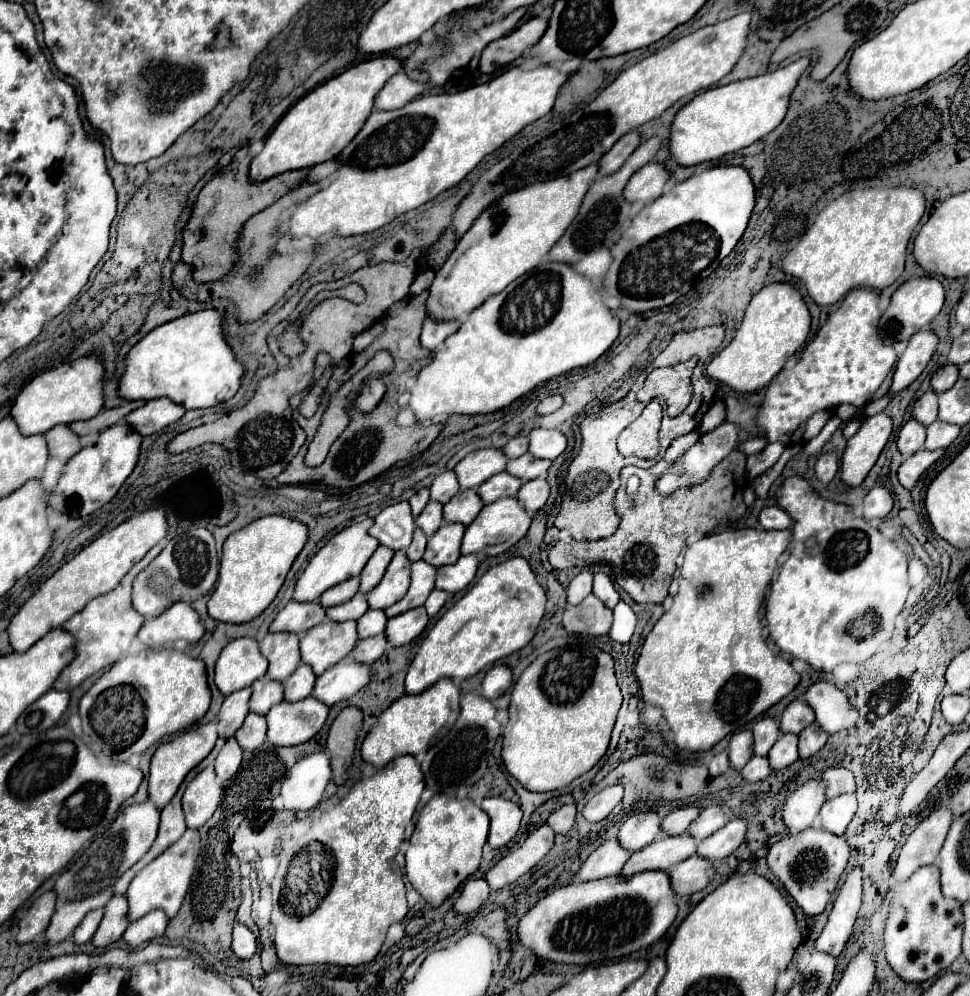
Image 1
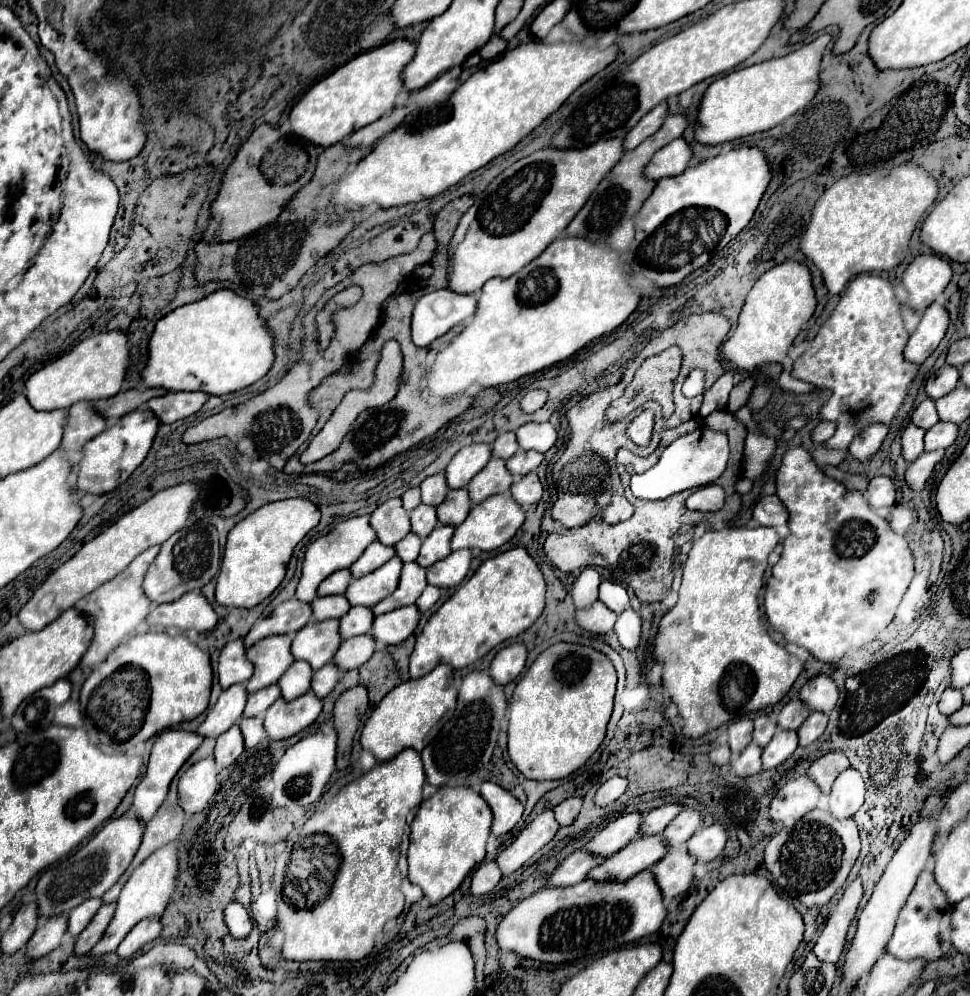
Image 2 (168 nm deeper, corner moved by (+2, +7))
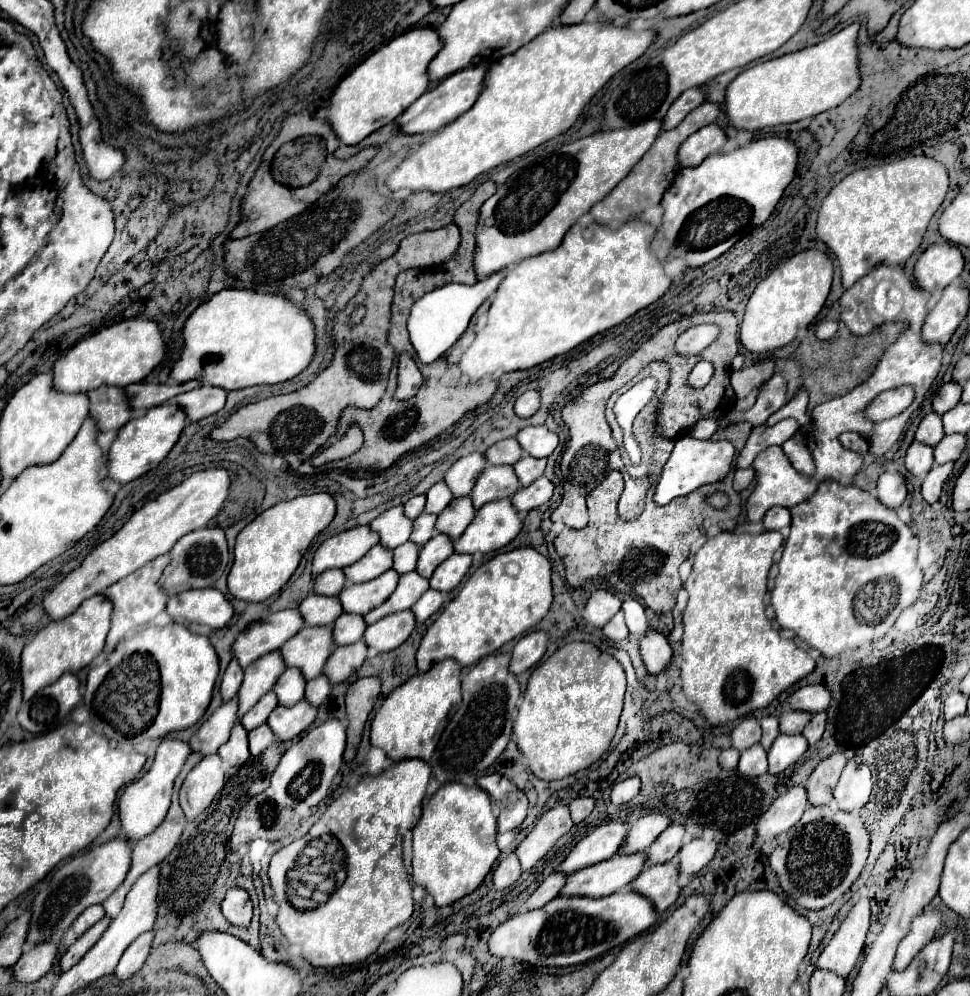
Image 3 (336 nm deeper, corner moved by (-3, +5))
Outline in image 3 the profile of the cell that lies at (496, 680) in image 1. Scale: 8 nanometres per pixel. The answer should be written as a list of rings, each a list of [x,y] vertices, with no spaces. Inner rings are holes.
[[[535,630],[535,632],[529,632],[527,636],[523,636],[513,650],[511,672],[521,674],[521,672],[529,670],[531,666],[535,666],[543,658],[547,644],[549,644],[549,634],[543,630]]]

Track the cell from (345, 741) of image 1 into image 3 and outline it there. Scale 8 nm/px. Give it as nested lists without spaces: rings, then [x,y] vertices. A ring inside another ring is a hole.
[[[377,676],[359,678],[347,690],[347,698],[345,698],[347,718],[349,718],[347,750],[345,750],[345,760],[347,762],[351,762],[355,758],[355,754],[357,754],[361,734],[363,734],[363,726],[365,726],[365,722],[369,718],[369,712],[373,710],[373,704],[375,704],[379,692],[381,692],[381,680]]]

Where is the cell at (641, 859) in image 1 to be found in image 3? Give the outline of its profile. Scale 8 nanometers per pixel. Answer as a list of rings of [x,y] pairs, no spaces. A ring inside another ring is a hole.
[[[615,854],[609,860],[587,866],[575,874],[569,874],[561,896],[587,896],[605,898],[617,890],[623,890],[643,868],[643,854]]]

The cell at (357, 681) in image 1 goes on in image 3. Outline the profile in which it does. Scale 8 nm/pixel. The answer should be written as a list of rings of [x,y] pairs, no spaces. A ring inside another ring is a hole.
[[[321,674],[321,676],[317,676],[317,678],[313,678],[313,680],[307,682],[307,686],[305,686],[305,700],[307,700],[311,706],[317,708],[317,706],[329,696],[329,692],[331,692],[331,684],[329,684],[329,680]]]

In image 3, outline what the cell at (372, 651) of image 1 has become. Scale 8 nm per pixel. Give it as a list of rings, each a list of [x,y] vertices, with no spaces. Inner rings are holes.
[[[363,640],[349,646],[339,646],[327,658],[323,674],[327,674],[331,684],[345,682],[363,664],[365,658],[367,658],[367,644],[363,644]]]

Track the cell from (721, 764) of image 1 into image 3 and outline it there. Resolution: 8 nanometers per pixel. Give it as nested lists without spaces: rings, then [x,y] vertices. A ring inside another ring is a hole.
[[[725,748],[725,750],[721,750],[721,754],[719,754],[719,766],[723,768],[723,770],[735,770],[737,768],[737,762],[739,762],[739,750],[735,750],[735,748]]]

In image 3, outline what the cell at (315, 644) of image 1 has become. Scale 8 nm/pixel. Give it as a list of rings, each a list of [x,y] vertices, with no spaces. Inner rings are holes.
[[[305,626],[279,652],[287,668],[299,668],[305,680],[317,678],[323,672],[327,656],[333,652],[331,626]]]

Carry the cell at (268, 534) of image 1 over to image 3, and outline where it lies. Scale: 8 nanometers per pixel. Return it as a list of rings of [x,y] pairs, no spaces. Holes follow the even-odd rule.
[[[331,494],[297,496],[287,502],[279,502],[261,512],[249,522],[237,536],[233,550],[233,566],[227,578],[229,592],[247,602],[263,602],[271,598],[297,570],[311,540],[325,530],[335,518],[335,498]]]

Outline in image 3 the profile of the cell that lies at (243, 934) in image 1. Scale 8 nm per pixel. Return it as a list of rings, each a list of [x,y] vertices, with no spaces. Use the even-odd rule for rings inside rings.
[[[233,886],[231,890],[227,890],[227,894],[221,902],[221,912],[235,926],[249,926],[251,914],[253,914],[253,904],[249,900],[247,890],[239,888],[239,886]]]

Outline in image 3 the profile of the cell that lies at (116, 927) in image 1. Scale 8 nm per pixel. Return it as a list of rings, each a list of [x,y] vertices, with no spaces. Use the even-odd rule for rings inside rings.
[[[105,916],[103,920],[99,920],[99,924],[95,924],[93,928],[89,928],[81,938],[77,938],[77,942],[73,944],[73,946],[69,946],[67,948],[67,952],[61,956],[61,960],[59,960],[59,966],[61,966],[61,972],[65,972],[65,970],[69,970],[69,968],[73,968],[83,956],[85,956],[85,952],[101,938],[101,934],[107,930],[107,926],[109,926],[109,918]]]

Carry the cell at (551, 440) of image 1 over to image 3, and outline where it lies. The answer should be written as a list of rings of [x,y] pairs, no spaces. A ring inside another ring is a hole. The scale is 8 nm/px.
[[[531,426],[531,428],[523,428],[517,434],[517,440],[521,444],[521,448],[525,452],[529,452],[535,458],[547,458],[553,454],[553,450],[559,444],[557,434],[553,434],[551,430],[547,430],[545,426]]]

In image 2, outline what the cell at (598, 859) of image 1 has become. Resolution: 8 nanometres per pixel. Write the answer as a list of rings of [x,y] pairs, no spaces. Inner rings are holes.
[[[578,850],[572,856],[568,856],[554,872],[554,876],[550,878],[548,886],[572,886],[578,884],[582,880],[586,880],[586,874],[596,868],[598,864],[602,864],[602,858],[592,856],[586,850]]]

